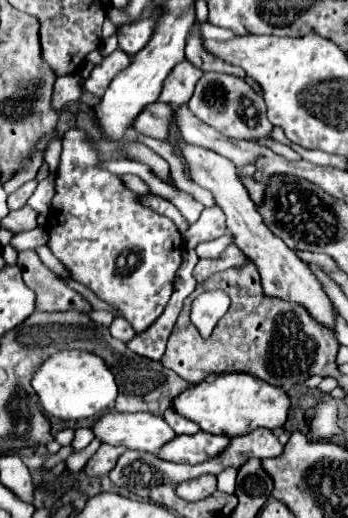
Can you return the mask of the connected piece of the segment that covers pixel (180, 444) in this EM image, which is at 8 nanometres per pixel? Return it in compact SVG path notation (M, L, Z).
M198 432L194 436L176 436L170 444L164 444L156 456L170 462L200 464L210 456L216 456L228 444L226 436L216 436L208 432Z

